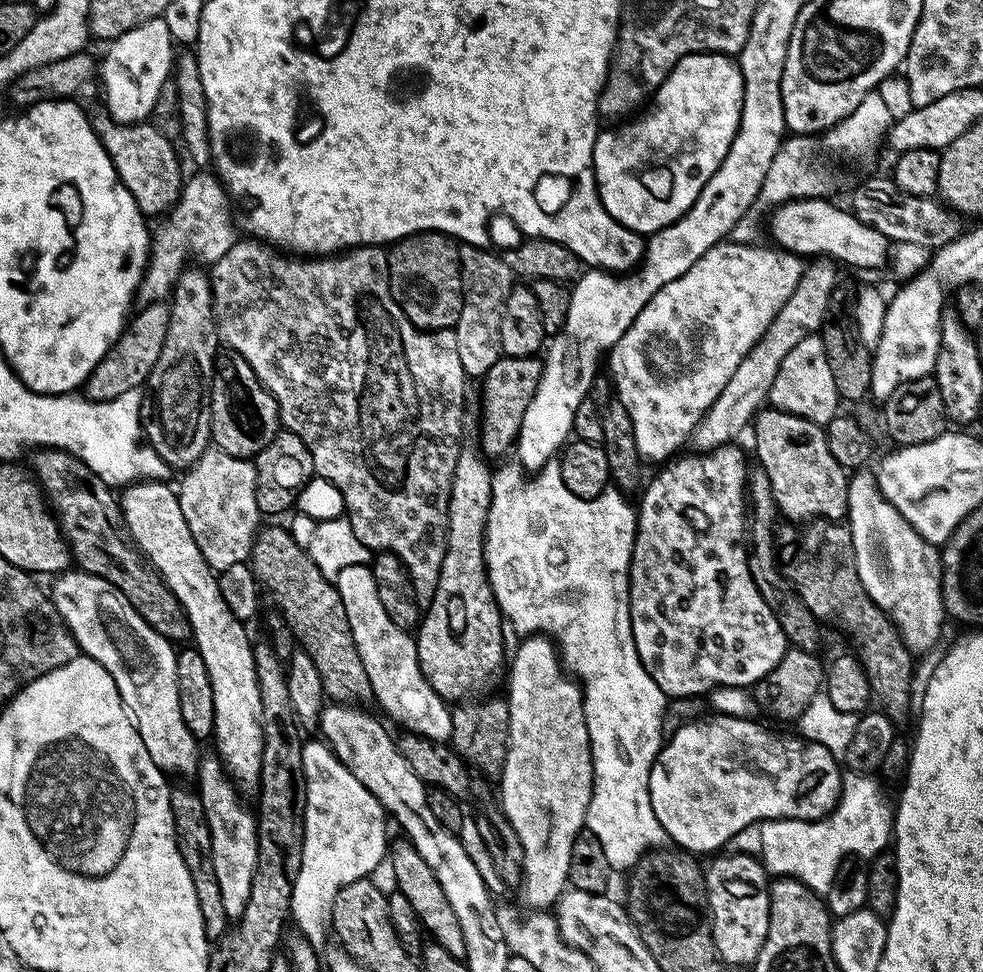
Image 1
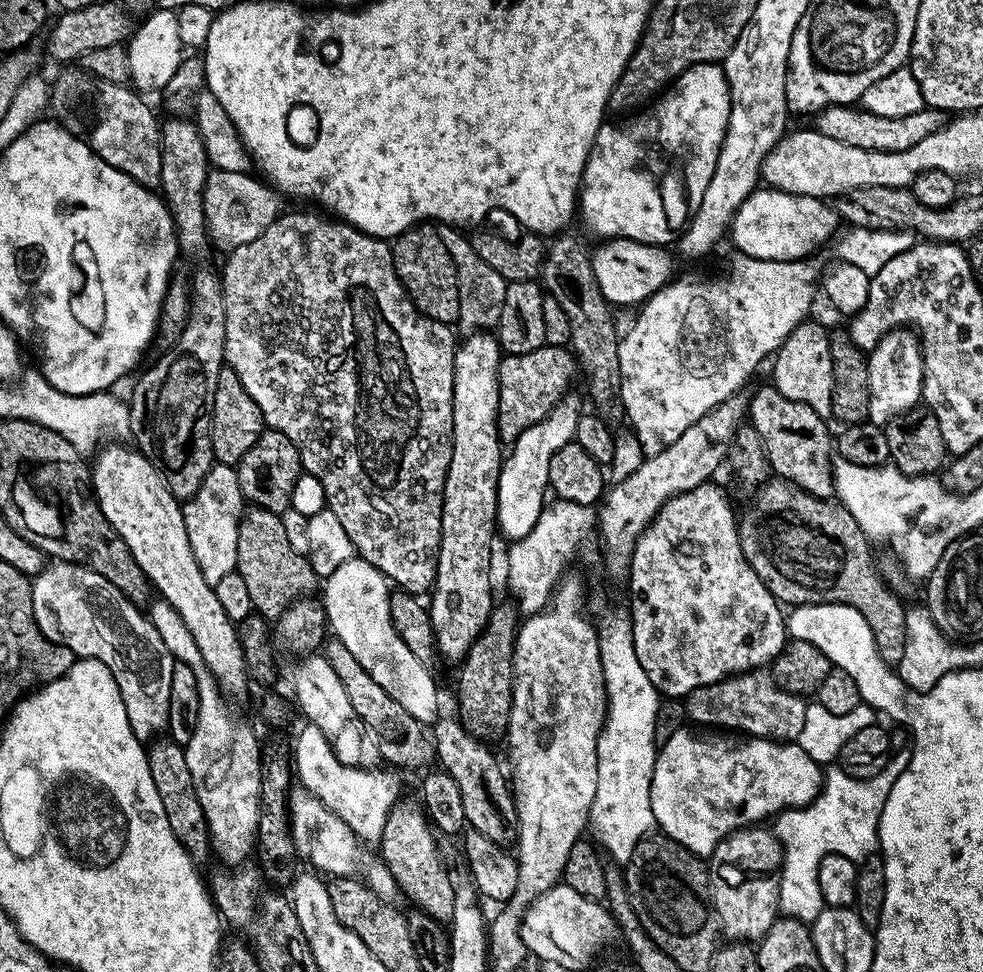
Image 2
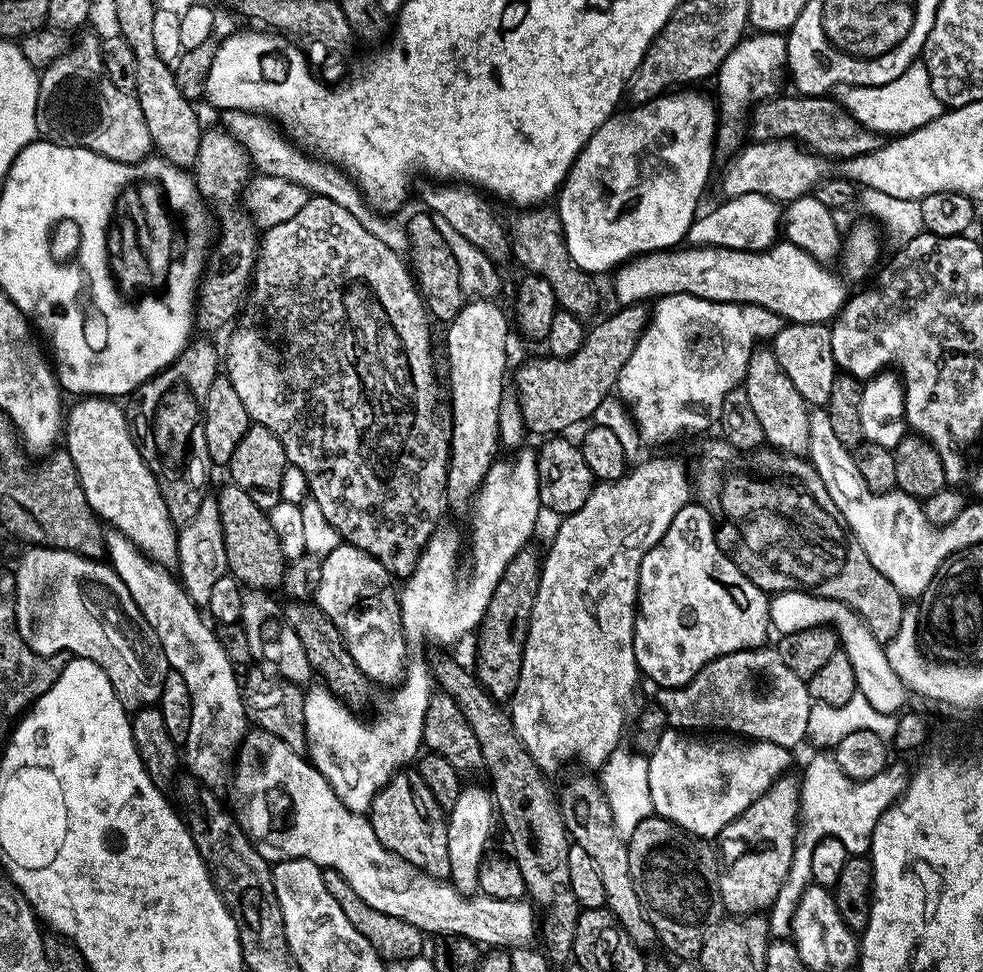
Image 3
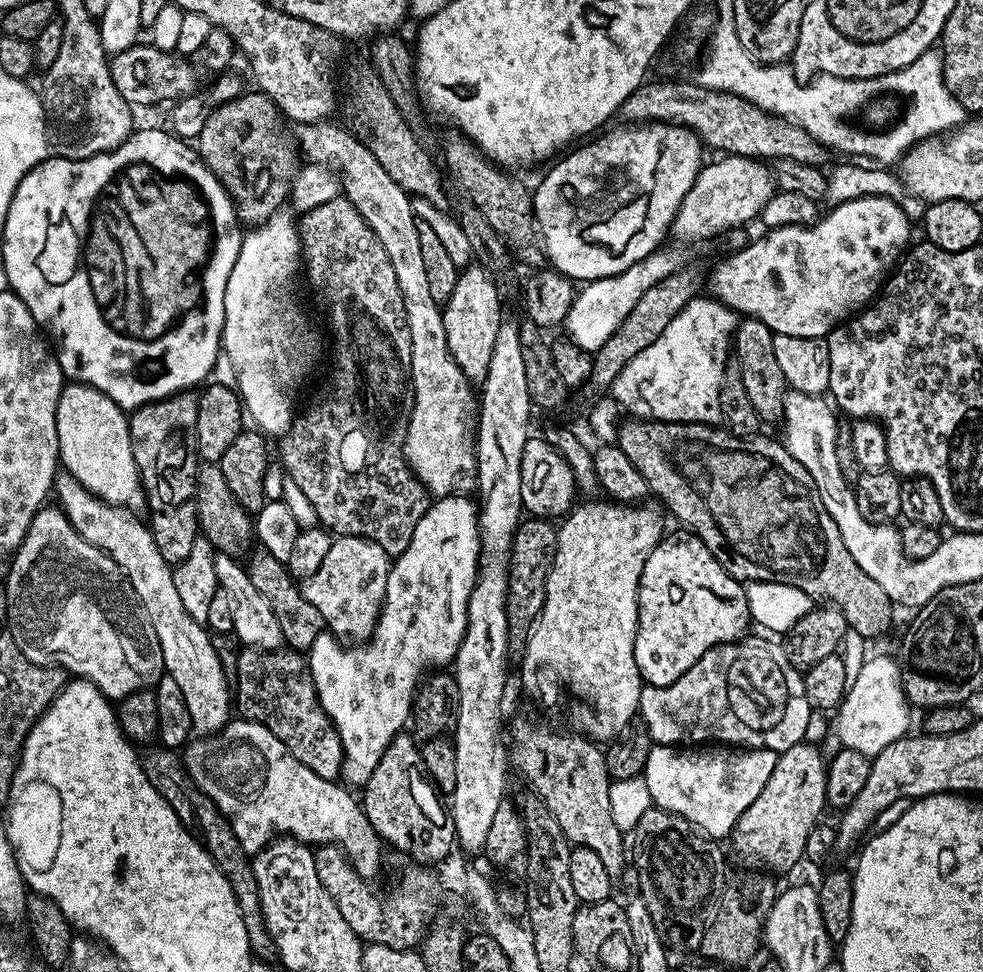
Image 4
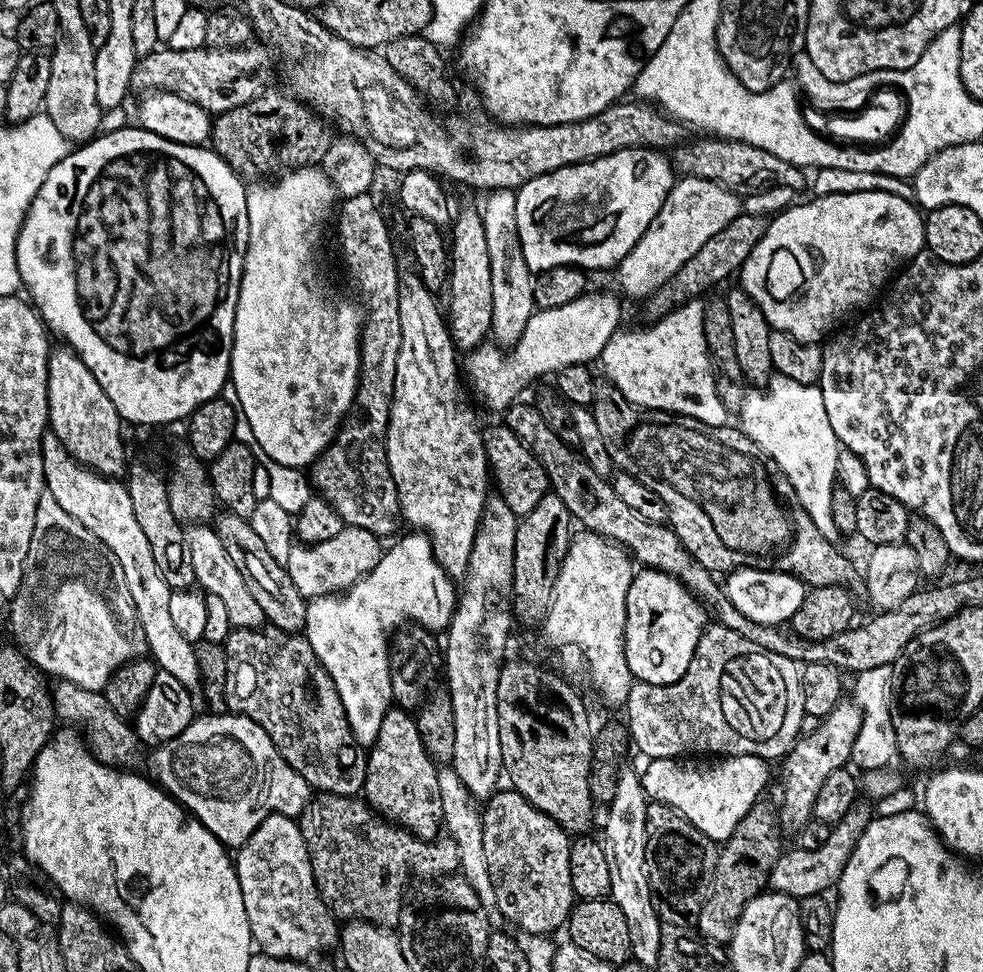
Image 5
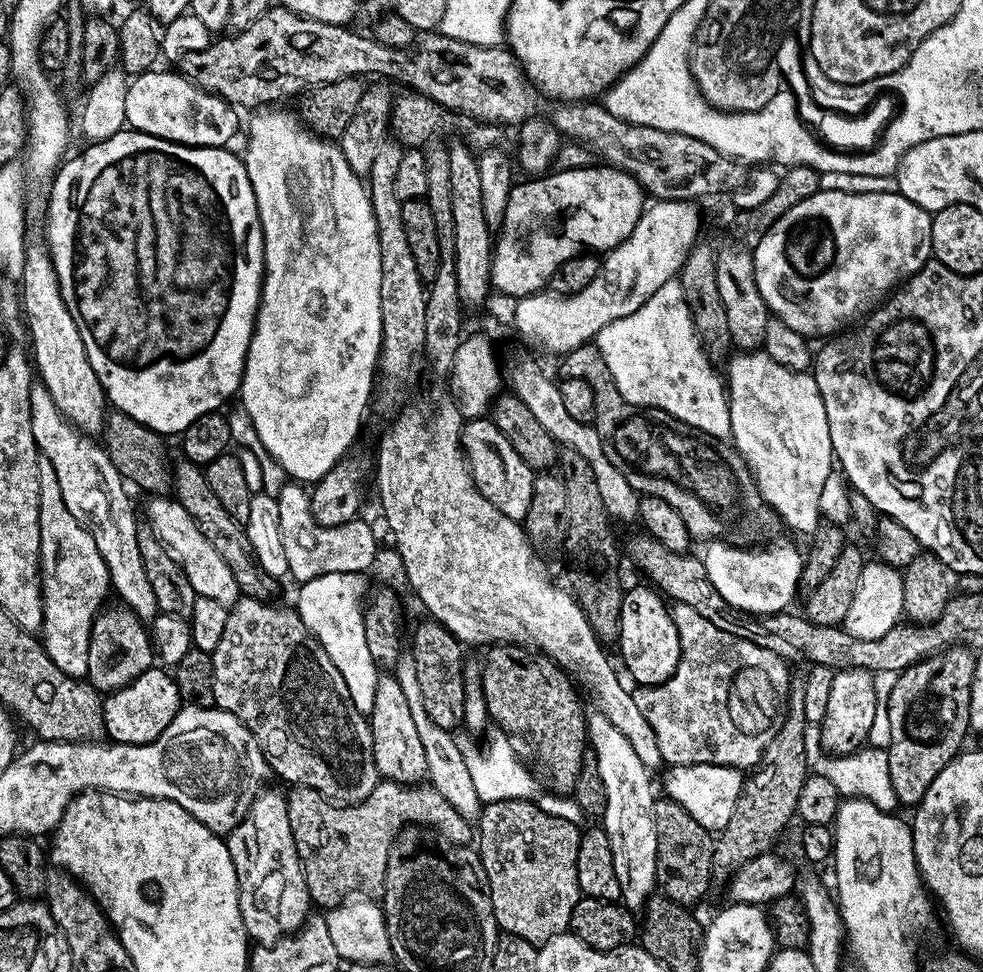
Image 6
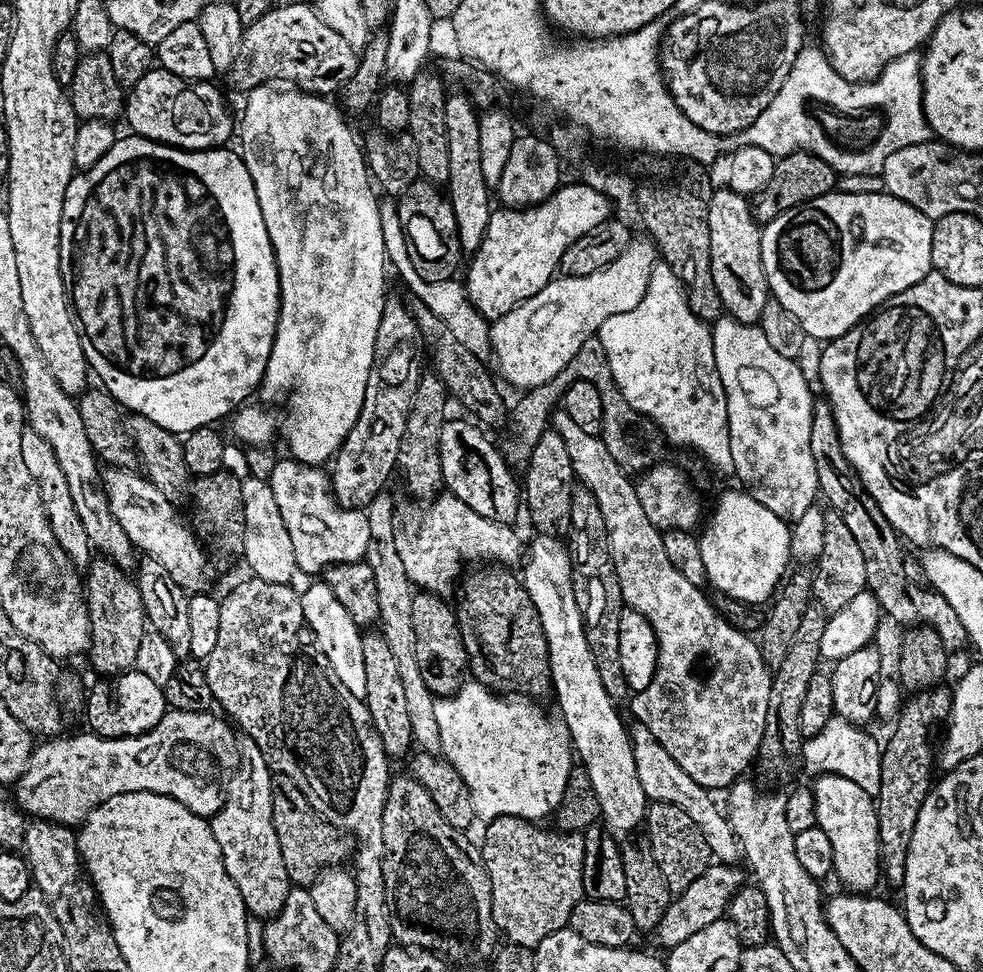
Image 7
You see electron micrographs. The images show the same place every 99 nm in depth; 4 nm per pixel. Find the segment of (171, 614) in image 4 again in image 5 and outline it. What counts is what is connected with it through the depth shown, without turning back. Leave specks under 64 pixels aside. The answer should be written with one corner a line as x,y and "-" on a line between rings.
45,435
40,445
46,491
54,494
54,499
66,514
70,514
70,518
82,522
82,526
86,526
86,530
90,530
90,534
94,534
94,538
98,538
108,547
110,554
118,558
118,566
122,566
122,574
126,574
126,586
130,586
130,598
134,598
136,613
146,634
151,659
156,661
159,671
174,674
182,686
190,690
199,689
200,671
193,641
184,637
170,619
173,589
156,570
154,554
150,554
150,542
146,542
146,534
142,534
142,526
138,526
138,518
134,518
134,506
130,506
127,487
119,479
101,476
79,464
68,455
56,436

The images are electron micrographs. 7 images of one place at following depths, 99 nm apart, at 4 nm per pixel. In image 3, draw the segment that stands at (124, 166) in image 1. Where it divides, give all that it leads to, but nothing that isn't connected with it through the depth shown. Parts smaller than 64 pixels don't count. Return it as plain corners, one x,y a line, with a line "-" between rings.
84,36
80,44
73,43
68,51
61,54
58,59
47,65
40,72
40,93
38,94
38,110
36,111
38,124
44,128
51,139
61,144
75,144
97,152
118,162
137,164
153,151
150,130
146,130
146,118
142,118
142,106
136,101
135,95
130,92
118,90
114,82
104,69
104,53
99,39

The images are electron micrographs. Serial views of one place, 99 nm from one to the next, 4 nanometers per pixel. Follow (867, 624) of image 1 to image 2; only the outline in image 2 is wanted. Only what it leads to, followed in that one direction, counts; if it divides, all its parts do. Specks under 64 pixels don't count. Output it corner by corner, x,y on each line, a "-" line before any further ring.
769,478
755,493
752,505
738,516
740,545
746,562
762,578
770,594
781,605
797,604
845,604
854,606
866,618
874,634
876,652
886,663
896,666
906,650
906,604
892,593
892,588
880,577
872,565
872,548
869,536
861,530
854,514
832,498
803,492
788,480

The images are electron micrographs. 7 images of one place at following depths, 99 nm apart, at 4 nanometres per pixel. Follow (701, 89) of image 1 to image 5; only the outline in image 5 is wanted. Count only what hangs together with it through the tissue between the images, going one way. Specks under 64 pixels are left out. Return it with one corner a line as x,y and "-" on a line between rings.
643,146
623,148
614,154
594,158
586,164
566,166
550,174
542,174
521,188
515,189
516,217
518,218
518,238
522,246
522,258
533,274
545,272
554,266
573,268
615,269
617,264
634,250
638,238
646,234
646,226
654,222
658,210
666,202
672,185
676,183
677,173
672,173
672,164
665,153

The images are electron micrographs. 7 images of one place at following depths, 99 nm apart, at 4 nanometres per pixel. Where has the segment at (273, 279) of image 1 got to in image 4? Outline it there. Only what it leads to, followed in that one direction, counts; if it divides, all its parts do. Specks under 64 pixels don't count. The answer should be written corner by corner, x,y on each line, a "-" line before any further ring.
338,195
332,201
323,202
309,212
303,213
298,220
300,247
302,249
302,268
308,271
308,284
320,295
324,308
328,311
328,324
332,327
332,389
317,402
313,408
308,408
304,416
297,415
291,428
284,433
280,444
280,460
284,463
287,479
292,480
310,498
310,506
314,506
317,521
336,536
361,536
372,540
390,558
395,558
410,546
414,538
414,526
426,514
430,503
430,493
421,484
420,479
408,466
406,459
406,397
410,392
410,369
412,367
412,347
410,346
410,330
406,320
406,310
402,302
402,290
398,290
398,278
394,278
394,266
390,266
390,258
386,258
386,250
382,250
382,242
370,230
370,226
358,214
358,210
343,195

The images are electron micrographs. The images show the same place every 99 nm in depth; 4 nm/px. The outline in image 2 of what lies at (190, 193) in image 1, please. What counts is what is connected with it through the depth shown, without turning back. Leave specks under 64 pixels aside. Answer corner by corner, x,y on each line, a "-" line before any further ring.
209,169
204,187
204,217
211,243
230,250
254,241
262,230
281,215
281,193
263,179
256,180
251,173

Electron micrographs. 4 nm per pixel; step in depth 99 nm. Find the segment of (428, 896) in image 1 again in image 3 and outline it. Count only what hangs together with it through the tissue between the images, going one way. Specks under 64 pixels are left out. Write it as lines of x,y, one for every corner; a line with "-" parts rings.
401,770
388,781
388,785
374,798
370,809
370,819
374,826
374,834
386,850
398,854
410,866
422,870
430,878
441,882
450,877
450,846
448,845
448,821
445,809
438,806
438,802
430,794
426,782
422,782
419,771

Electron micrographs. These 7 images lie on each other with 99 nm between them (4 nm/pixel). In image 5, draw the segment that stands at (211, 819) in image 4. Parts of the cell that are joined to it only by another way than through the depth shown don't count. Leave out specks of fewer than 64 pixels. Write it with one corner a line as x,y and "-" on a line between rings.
57,679
55,684
51,689
55,719
65,720
68,723
65,725
79,729
88,751
101,764
136,766
132,764
139,762
140,751
142,751
140,739
136,737
136,729
125,717
116,713
114,706
110,706
110,702
106,702
103,692
91,692
69,680

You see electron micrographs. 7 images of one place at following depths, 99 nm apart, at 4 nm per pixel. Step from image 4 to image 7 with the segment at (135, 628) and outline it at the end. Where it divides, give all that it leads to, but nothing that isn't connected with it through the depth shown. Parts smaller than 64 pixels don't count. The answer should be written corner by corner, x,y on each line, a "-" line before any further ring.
25,430
22,434
22,462
26,462
26,470
30,470
30,478
34,478
38,486
38,494
42,498
42,506
50,522
50,530
54,530
54,538
60,543
73,565
87,565
90,560
90,555
88,556
90,541
86,534
86,526
82,526
82,518
78,518
74,497
70,495
70,482
66,482
66,474
62,474
62,466
58,466
58,458
54,458
54,450
50,450
50,442
46,442
42,434

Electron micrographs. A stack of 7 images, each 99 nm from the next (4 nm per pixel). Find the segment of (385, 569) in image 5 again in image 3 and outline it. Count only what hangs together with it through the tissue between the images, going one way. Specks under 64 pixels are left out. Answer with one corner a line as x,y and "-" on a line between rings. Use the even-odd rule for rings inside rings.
536,452
515,453
516,464
509,467
497,462
488,471
484,485
474,497
474,509
476,508
476,568
472,581
460,584
456,581
456,559
460,556
460,536
452,528
437,527
436,533
428,539
424,547
424,553
420,555
420,561
416,563
416,569
403,581
404,589
398,592
400,601
400,627
404,630
405,641
433,640
436,644
456,644
467,632
475,633
479,629
486,606
492,597
494,586
500,580
500,571
503,569
509,556
517,550
525,547
536,528
536,519
542,513
540,495
538,494
538,470
536,469
-
416,664
407,669
402,683
392,696
392,712
367,724
356,717
340,697
327,687
309,687
304,697
304,725
306,726
306,756
330,782
334,794
351,812
367,813
374,798
388,781
421,755
424,742
424,719
429,698
434,695
434,683
429,669

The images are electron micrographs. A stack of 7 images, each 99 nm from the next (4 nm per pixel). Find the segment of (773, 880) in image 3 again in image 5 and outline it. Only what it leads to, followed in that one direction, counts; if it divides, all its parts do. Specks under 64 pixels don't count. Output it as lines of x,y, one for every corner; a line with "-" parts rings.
845,698
830,710
830,714
819,721
813,732
805,731
800,739
792,745
788,755
783,757
784,773
780,780
780,800
778,815
785,829
798,830
807,820
813,819
814,804
822,784
833,772
845,767
851,761
855,739
862,726
863,714
856,701

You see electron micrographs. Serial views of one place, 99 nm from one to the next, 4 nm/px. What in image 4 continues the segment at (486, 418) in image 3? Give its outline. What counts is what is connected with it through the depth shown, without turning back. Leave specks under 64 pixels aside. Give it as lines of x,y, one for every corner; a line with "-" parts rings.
469,266
461,271
454,294
442,308
450,354
454,362
458,362
464,377
476,386
483,385
490,358
494,355
494,342
502,319
500,302
502,295
496,289
491,273
481,266

